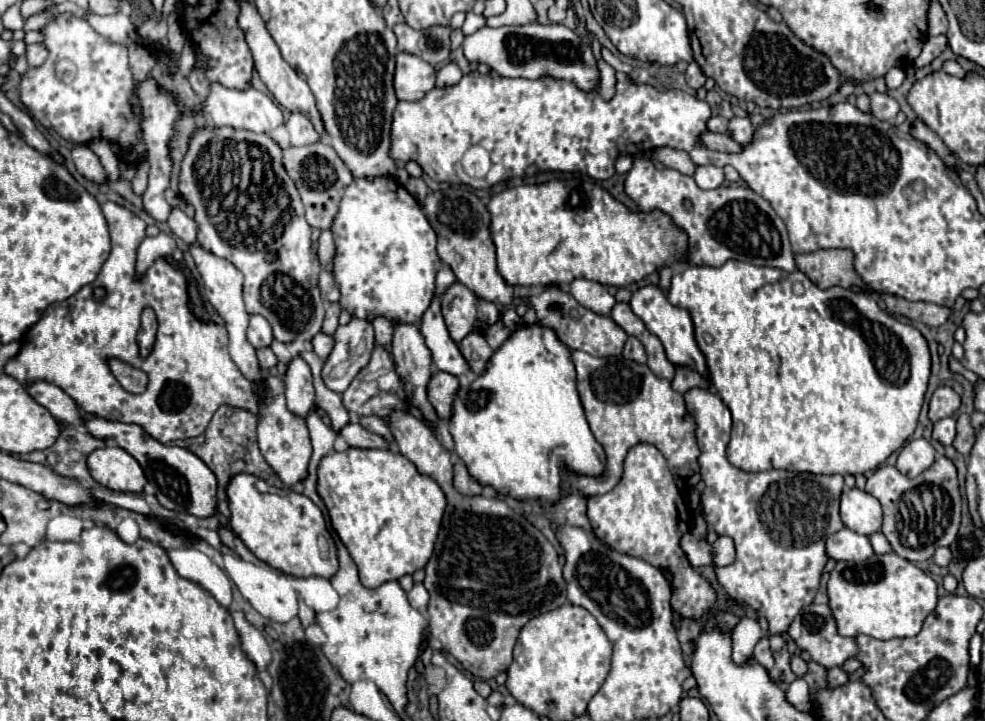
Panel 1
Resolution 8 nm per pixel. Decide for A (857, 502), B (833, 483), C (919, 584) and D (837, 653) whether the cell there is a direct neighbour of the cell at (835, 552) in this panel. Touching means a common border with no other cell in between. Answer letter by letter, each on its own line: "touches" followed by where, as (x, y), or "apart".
A: touches (856, 531)
B: touches (826, 540)
C: touches (855, 561)
D: apart

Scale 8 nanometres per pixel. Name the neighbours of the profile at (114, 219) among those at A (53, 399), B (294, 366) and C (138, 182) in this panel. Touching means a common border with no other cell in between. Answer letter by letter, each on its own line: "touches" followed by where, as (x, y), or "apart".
A: touches (60, 389)
B: touches (286, 400)
C: apart

